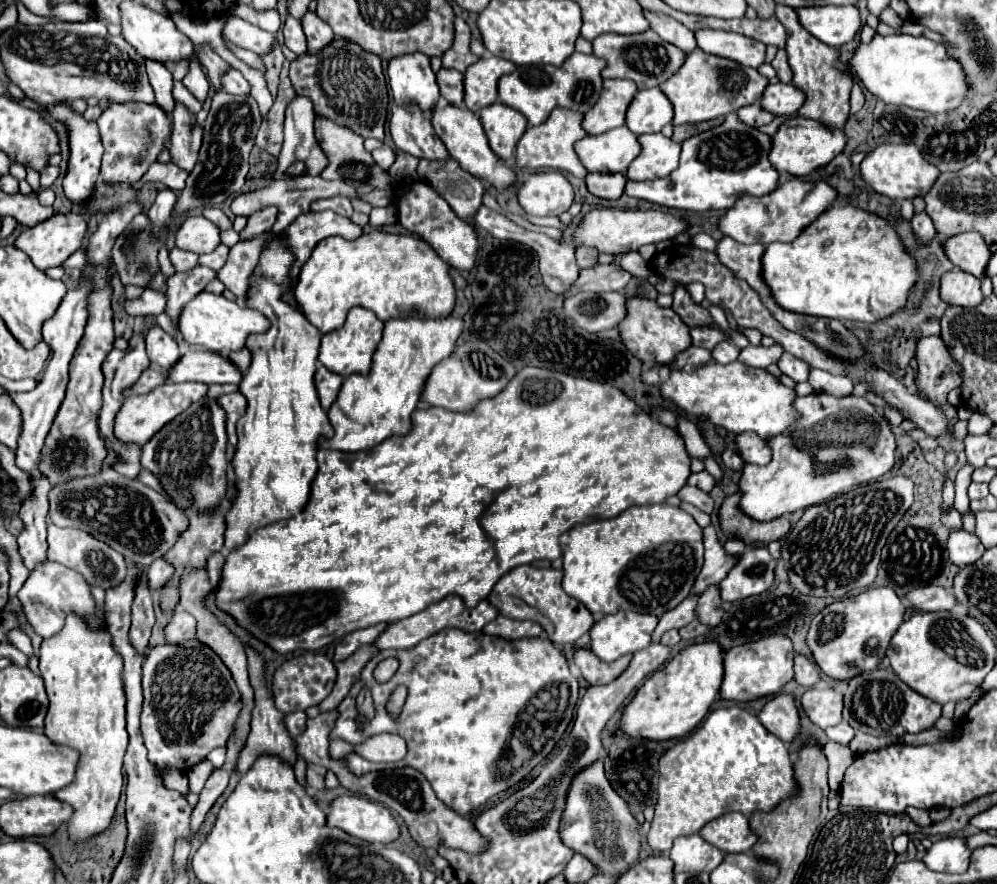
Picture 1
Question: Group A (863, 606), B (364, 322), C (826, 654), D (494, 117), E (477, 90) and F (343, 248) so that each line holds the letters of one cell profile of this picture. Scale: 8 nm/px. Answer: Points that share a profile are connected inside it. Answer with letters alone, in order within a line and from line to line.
A C
B
D
E
F

